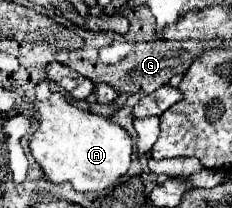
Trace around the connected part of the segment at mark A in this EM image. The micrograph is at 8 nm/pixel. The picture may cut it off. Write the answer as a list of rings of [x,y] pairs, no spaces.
[[[58,92],[50,94],[48,100],[36,100],[34,108],[38,112],[38,128],[30,136],[30,154],[50,182],[72,182],[78,192],[102,192],[118,184],[130,168],[132,140],[126,130],[104,116],[78,110]]]

